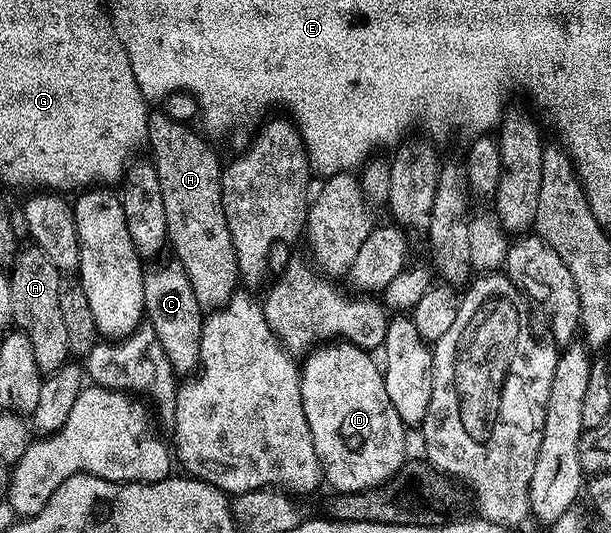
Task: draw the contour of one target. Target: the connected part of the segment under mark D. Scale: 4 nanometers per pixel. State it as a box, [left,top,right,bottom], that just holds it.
[300,342,407,493]

